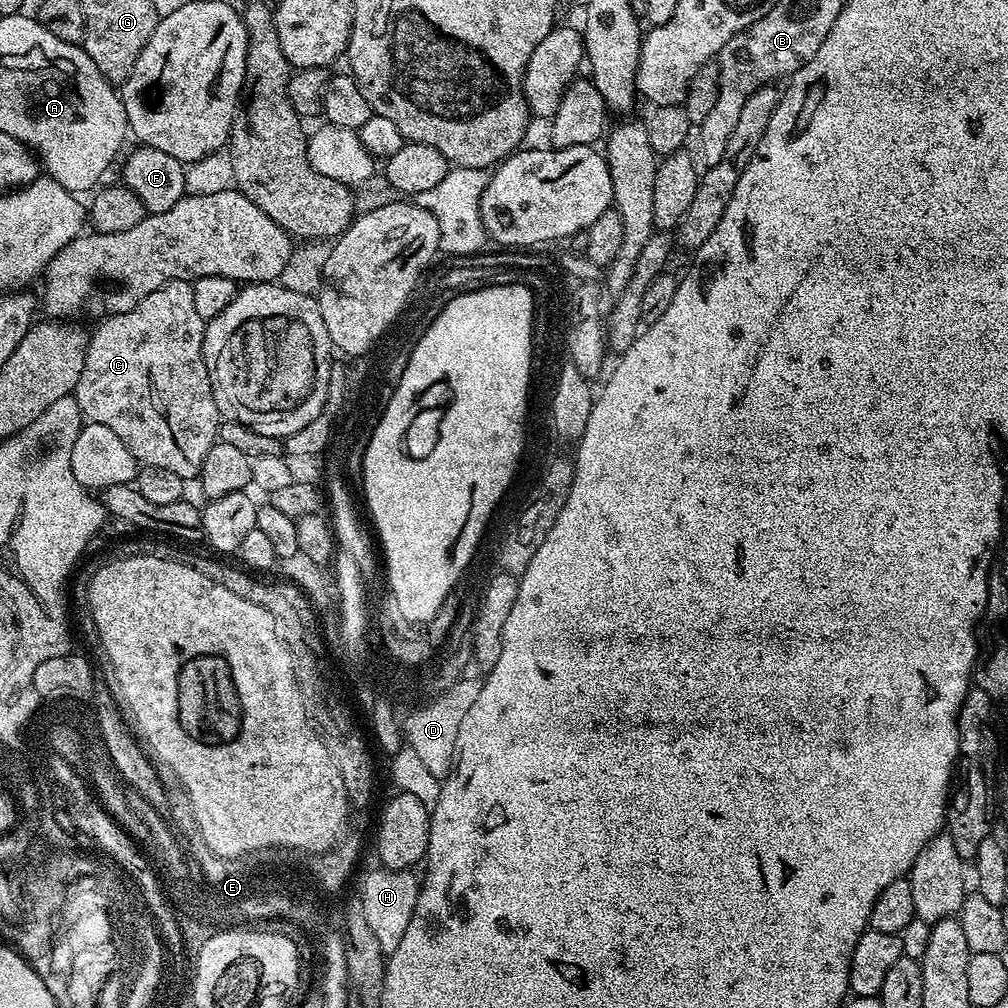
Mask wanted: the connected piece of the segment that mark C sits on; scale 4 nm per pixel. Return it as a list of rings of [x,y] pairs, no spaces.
[[[171,280],[154,290],[154,294],[146,294],[138,306],[105,317],[96,329],[91,329],[82,378],[78,378],[74,393],[81,417],[94,424],[110,426],[141,465],[162,466],[162,470],[170,470],[186,482],[195,481],[202,462],[206,462],[206,454],[210,454],[210,446],[217,443],[222,417],[214,402],[204,361],[206,320],[198,316],[191,283]]]

